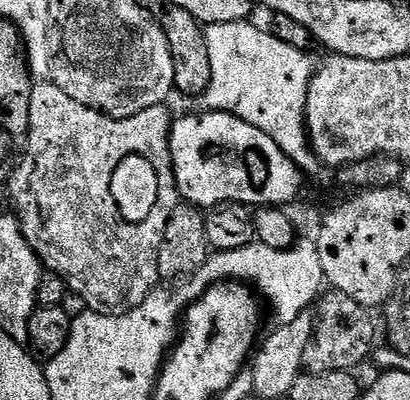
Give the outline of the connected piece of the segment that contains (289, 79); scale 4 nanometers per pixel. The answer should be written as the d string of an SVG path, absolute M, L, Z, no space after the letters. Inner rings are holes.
M249 20L239 22L223 22L222 24L206 24L203 28L205 49L211 58L211 82L203 94L204 107L215 112L229 112L243 122L263 130L267 138L277 144L304 145L307 140L305 126L305 107L307 106L307 90L313 79L315 63L312 55L303 50L295 50L295 46L287 46L272 31L256 28Z

